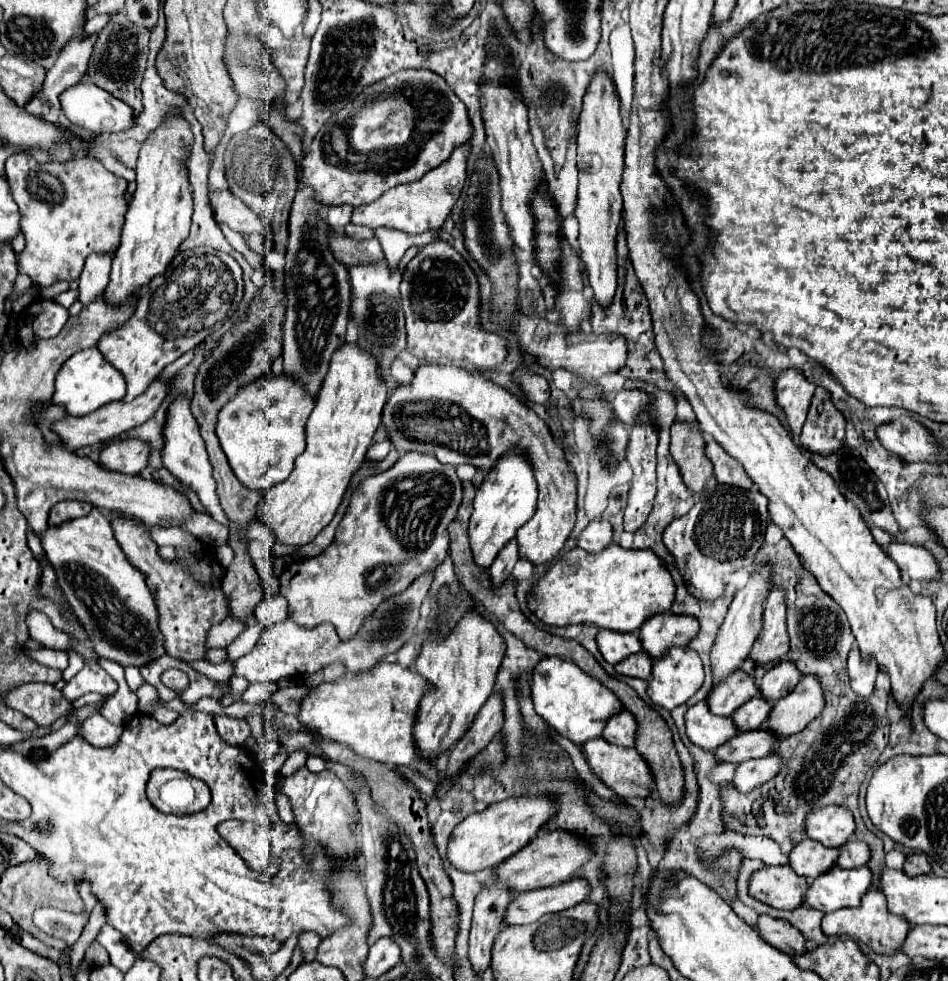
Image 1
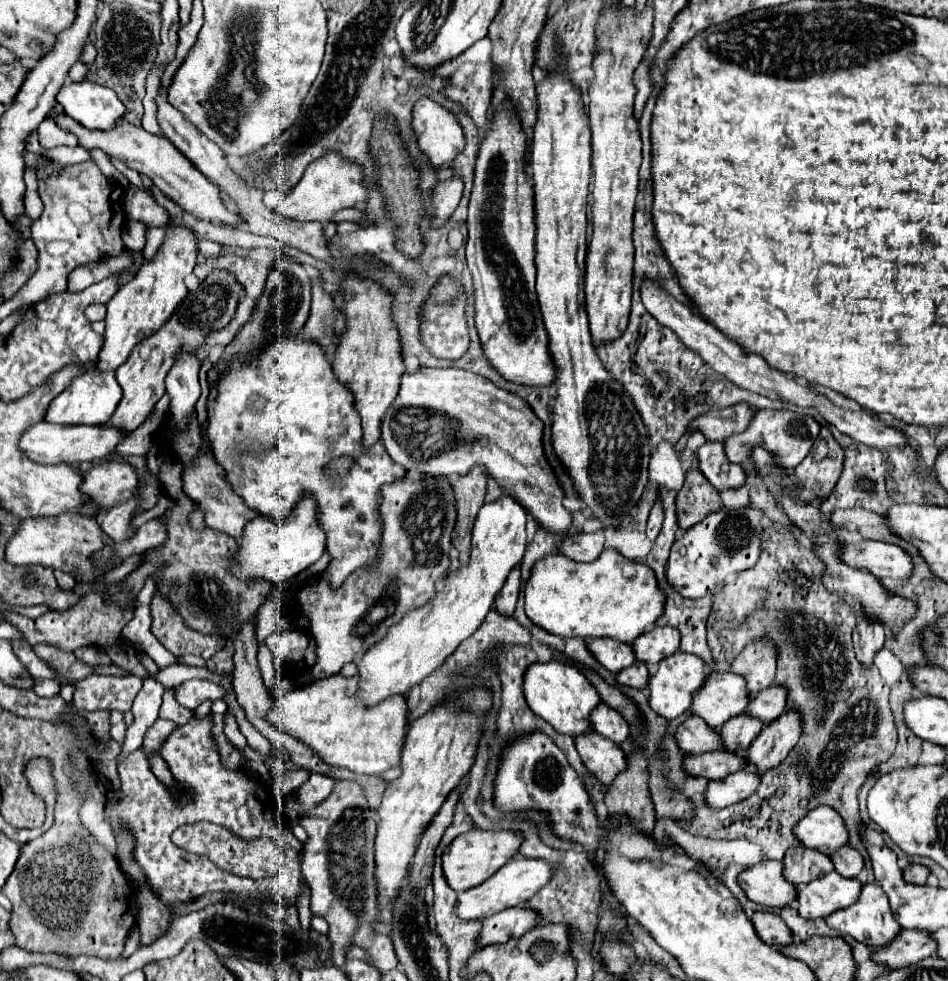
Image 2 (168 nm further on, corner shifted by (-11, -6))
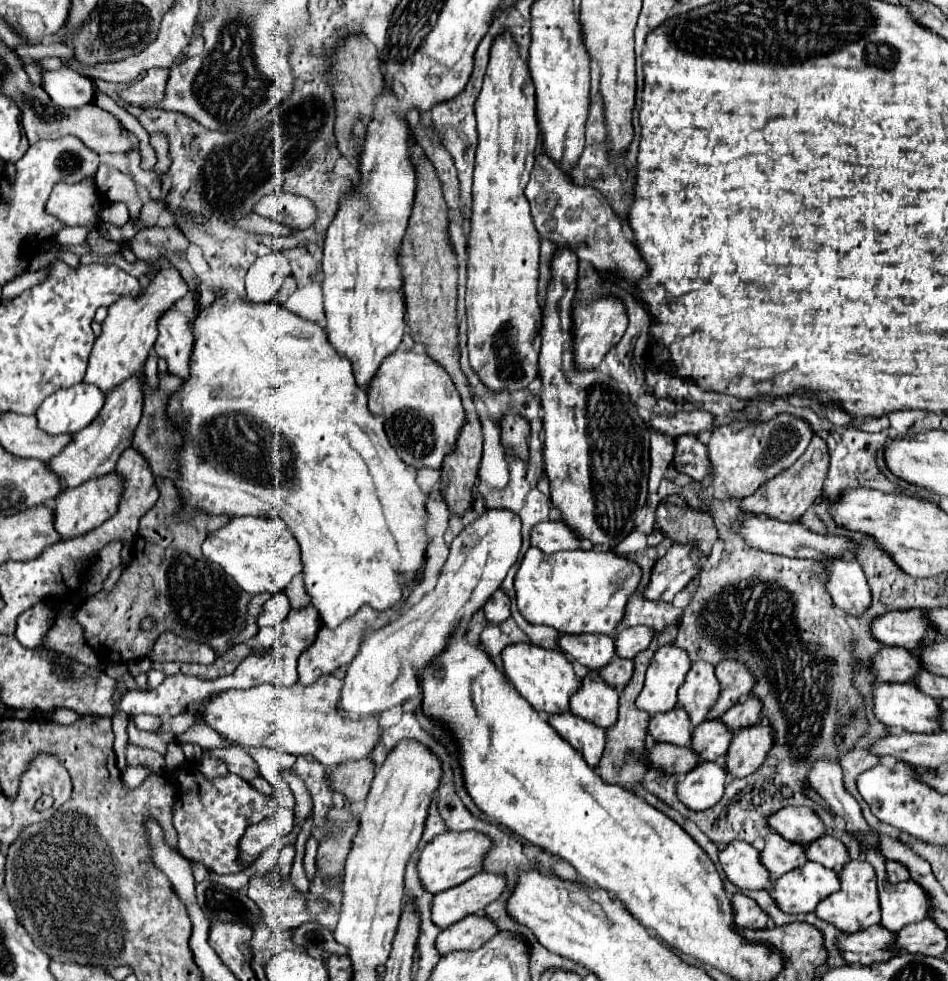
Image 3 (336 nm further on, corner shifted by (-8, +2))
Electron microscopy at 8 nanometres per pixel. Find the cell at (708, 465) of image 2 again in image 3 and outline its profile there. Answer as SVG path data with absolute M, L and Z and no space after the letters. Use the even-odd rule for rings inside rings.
M682 435L674 439L674 467L678 473L688 475L694 481L702 481L710 473L706 445L702 445L694 435Z

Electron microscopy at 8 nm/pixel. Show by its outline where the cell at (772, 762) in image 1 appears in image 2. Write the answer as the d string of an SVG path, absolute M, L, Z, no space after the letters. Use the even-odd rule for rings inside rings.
M741 769L725 779L711 781L707 787L705 799L715 809L729 807L737 801L745 801L747 797L751 797L759 785L761 785L761 773Z

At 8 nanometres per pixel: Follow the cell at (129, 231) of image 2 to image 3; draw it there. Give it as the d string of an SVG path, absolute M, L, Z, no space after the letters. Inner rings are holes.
M100 165L96 173L96 189L110 201L124 201L130 209L130 217L138 217L143 205L152 200L146 188L137 187L130 175L120 173L110 165Z

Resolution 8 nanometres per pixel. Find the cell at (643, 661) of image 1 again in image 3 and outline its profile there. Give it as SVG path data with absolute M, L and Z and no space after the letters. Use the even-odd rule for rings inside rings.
M614 657L606 667L602 667L598 671L598 677L616 689L622 689L626 685L626 681L630 681L632 671L634 671L634 663L630 659Z

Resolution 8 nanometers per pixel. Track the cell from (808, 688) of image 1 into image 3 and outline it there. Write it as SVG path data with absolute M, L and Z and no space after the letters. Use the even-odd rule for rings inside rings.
M758 723L750 729L738 729L738 733L732 733L732 741L726 751L728 775L740 779L754 773L766 759L770 745L774 745L774 741L766 723Z

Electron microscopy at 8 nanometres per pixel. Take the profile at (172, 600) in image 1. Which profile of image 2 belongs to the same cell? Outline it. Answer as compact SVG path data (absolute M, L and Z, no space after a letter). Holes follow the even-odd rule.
M155 593L151 599L151 615L153 615L153 635L159 639L159 643L171 651L173 655L199 655L203 659L209 659L213 653L217 653L225 639L221 635L201 635L185 625L173 603L163 597L161 593Z

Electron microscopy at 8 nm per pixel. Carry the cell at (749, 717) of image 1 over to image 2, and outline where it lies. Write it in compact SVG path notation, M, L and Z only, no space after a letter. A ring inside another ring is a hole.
M747 713L729 719L721 729L725 749L733 753L745 753L753 743L753 739L761 733L761 729L763 729L763 721Z

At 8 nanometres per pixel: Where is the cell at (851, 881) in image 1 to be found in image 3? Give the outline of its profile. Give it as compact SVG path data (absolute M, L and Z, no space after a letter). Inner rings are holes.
M806 861L802 867L776 879L770 897L784 913L812 913L822 899L838 889L836 871Z

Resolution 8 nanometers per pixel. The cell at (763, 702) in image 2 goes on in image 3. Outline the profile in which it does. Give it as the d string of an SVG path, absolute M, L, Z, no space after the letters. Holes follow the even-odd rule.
M746 699L746 703L736 703L734 707L730 707L720 721L730 729L730 731L738 731L744 727L752 727L760 721L760 709L762 703L754 701L754 699Z

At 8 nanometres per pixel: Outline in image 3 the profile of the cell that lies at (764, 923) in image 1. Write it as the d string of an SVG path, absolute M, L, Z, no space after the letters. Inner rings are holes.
M734 893L732 897L732 909L734 909L734 923L738 927L750 927L750 929L764 929L770 923L770 917L754 905L754 901L742 893Z

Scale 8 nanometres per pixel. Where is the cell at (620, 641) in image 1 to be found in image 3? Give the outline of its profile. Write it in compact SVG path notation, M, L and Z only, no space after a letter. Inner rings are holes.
M560 635L558 637L558 647L562 653L566 653L570 659L582 663L590 671L602 669L606 663L610 663L616 653L614 653L614 639L612 637L598 637L598 635L582 635L582 637L570 637L570 635Z

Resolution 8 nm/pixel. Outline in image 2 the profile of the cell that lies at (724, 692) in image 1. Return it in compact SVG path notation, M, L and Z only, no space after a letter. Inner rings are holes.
M709 673L707 683L693 699L691 711L705 719L713 729L721 729L725 721L745 713L749 705L749 691L745 677L737 673Z

